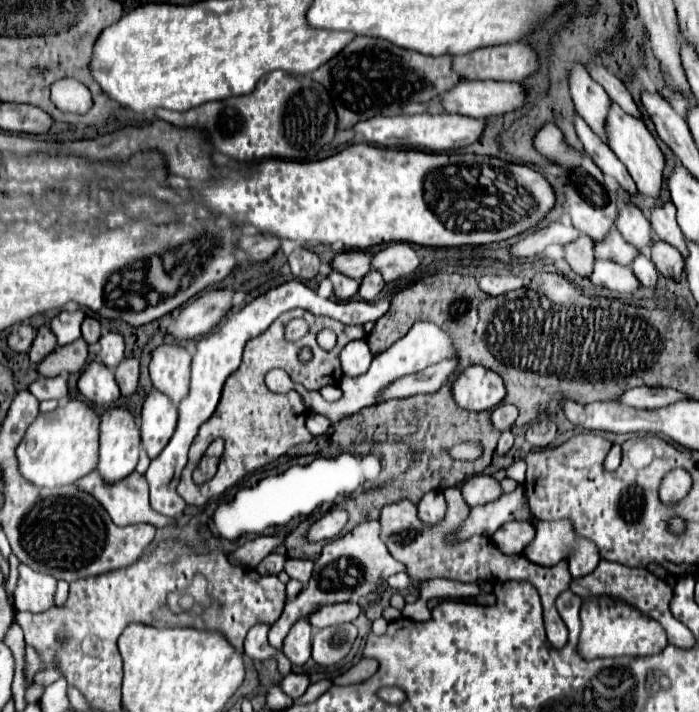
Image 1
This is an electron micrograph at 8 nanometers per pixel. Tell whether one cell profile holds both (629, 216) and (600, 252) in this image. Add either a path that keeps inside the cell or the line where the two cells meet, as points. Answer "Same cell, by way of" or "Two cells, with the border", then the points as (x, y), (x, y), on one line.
Two cells, with the border (614, 227), (617, 227), (621, 236), (630, 245), (633, 245), (641, 252)

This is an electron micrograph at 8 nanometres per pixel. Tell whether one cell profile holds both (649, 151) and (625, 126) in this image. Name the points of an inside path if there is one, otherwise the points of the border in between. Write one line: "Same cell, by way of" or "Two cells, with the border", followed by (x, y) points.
Same cell, by way of (644, 138)

